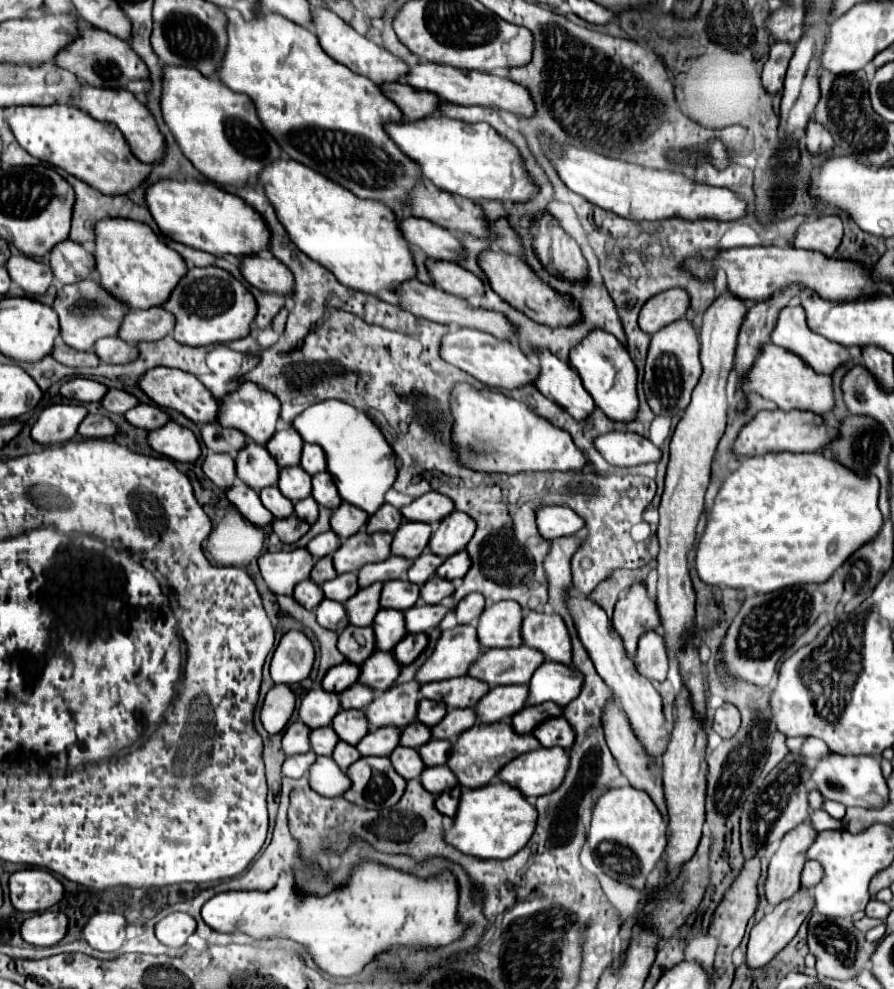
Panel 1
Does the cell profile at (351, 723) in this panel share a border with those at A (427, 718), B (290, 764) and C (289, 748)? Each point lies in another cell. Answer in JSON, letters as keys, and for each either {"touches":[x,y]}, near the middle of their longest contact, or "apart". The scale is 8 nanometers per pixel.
{"A":"apart","B":"apart","C":"apart"}

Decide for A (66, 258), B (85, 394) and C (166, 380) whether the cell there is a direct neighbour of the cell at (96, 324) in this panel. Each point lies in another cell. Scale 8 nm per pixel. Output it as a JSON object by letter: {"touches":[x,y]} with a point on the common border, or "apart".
{"A":{"touches":[76,282]},"B":"apart","C":"apart"}

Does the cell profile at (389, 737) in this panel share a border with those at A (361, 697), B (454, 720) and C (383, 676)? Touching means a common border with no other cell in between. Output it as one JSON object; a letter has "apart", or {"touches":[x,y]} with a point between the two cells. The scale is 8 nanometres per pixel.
{"A":"apart","B":"apart","C":"apart"}

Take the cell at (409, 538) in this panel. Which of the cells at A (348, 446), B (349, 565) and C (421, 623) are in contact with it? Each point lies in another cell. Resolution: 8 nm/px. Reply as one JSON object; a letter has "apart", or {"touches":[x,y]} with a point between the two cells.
{"A":"apart","B":{"touches":[389,544]},"C":"apart"}

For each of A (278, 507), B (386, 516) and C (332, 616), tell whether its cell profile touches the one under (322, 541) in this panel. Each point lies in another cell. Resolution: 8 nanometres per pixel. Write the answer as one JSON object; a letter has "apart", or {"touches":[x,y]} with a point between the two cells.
{"A":"apart","B":"apart","C":"apart"}

